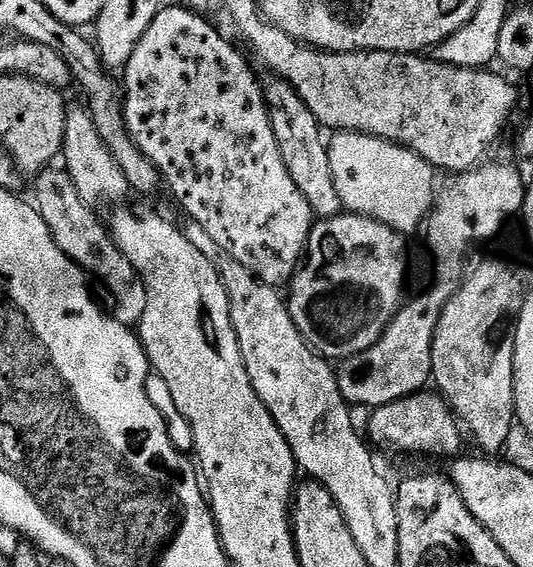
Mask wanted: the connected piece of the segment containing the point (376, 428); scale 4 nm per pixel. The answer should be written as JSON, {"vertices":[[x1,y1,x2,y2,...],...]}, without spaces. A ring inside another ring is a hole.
{"vertices":[[436,391,416,392,401,400,374,407,368,414,368,439,374,445,386,444,397,452,422,452,425,456,449,456,448,458,456,457,462,451,460,448,463,432,459,427,459,420]]}

